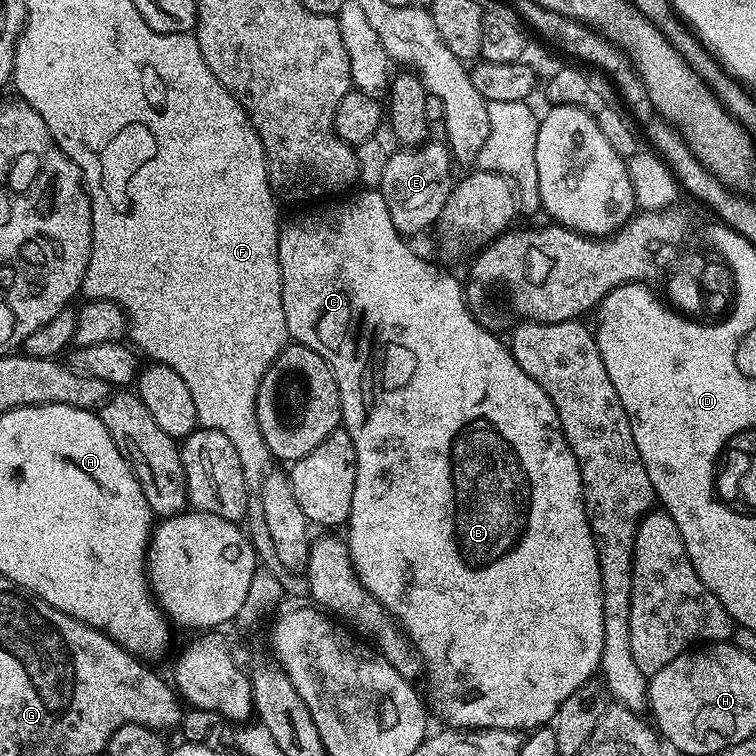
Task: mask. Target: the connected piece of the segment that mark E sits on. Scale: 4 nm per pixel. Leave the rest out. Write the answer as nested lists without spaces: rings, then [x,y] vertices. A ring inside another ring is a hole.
[[[425,142],[419,148],[401,147],[400,152],[389,151],[384,157],[382,182],[379,192],[390,210],[390,222],[400,231],[401,236],[413,238],[419,232],[439,221],[442,210],[452,193],[454,157],[447,143]]]

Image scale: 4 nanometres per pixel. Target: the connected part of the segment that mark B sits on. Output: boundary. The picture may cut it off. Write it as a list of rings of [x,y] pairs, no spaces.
[[[472,416],[472,420],[464,420],[456,432],[452,432],[452,440],[448,440],[448,500],[452,500],[452,548],[456,551],[456,560],[468,568],[468,572],[484,572],[492,568],[492,564],[500,564],[500,560],[508,560],[508,556],[520,552],[524,540],[528,540],[528,528],[532,528],[532,508],[536,504],[536,488],[532,488],[532,476],[520,460],[520,452],[516,452],[516,444],[500,432],[500,424],[492,424],[488,416]]]

